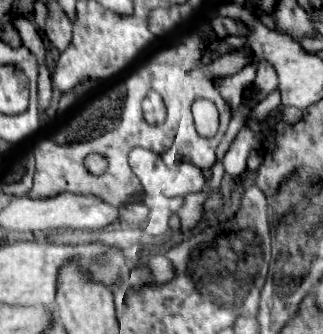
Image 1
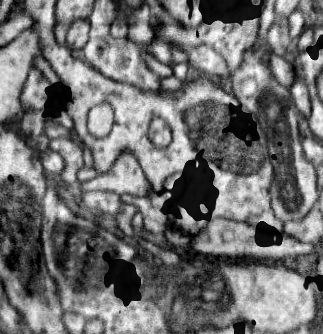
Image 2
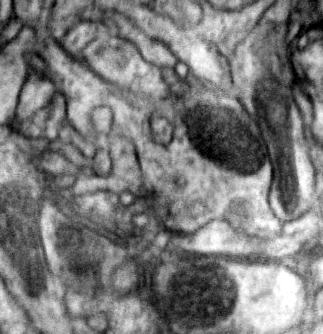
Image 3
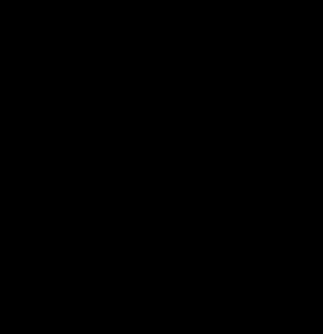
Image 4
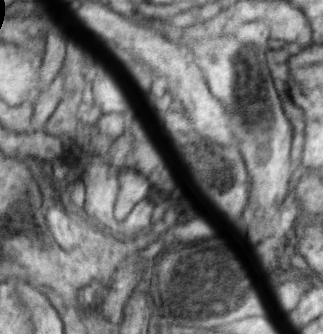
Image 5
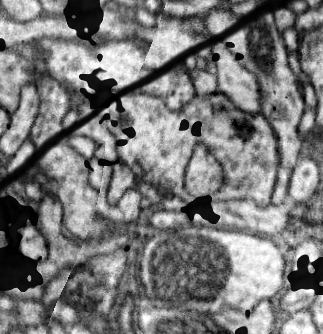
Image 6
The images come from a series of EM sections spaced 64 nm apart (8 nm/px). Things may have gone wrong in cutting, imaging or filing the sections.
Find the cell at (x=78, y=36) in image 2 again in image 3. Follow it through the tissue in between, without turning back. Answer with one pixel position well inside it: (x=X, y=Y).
(x=82, y=35)

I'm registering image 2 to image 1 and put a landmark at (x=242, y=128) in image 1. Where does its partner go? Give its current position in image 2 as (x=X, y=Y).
(x=61, y=132)

